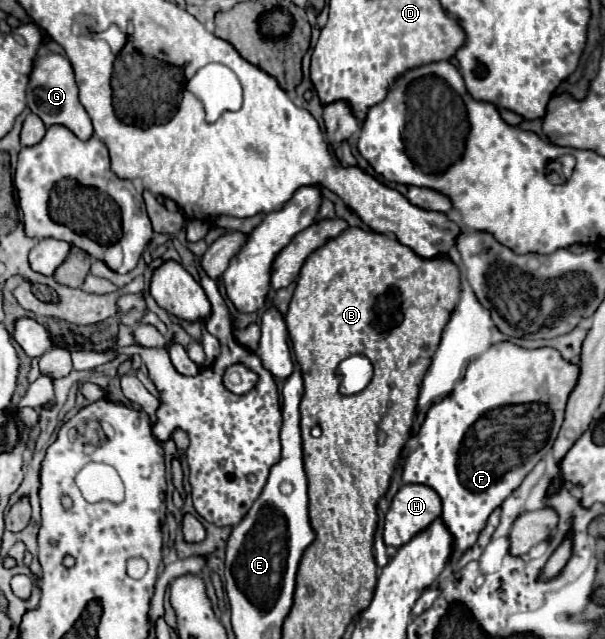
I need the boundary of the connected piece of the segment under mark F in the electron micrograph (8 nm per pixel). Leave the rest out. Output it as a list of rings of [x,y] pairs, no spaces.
[[[505,340],[491,344],[481,356],[469,362],[453,392],[429,408],[425,422],[419,428],[419,444],[405,462],[403,482],[425,484],[441,496],[441,520],[453,536],[451,562],[457,562],[461,554],[477,542],[477,536],[485,528],[489,514],[549,452],[559,434],[565,402],[573,390],[573,384],[577,382],[577,376],[579,368],[565,362],[555,348],[529,350]]]

